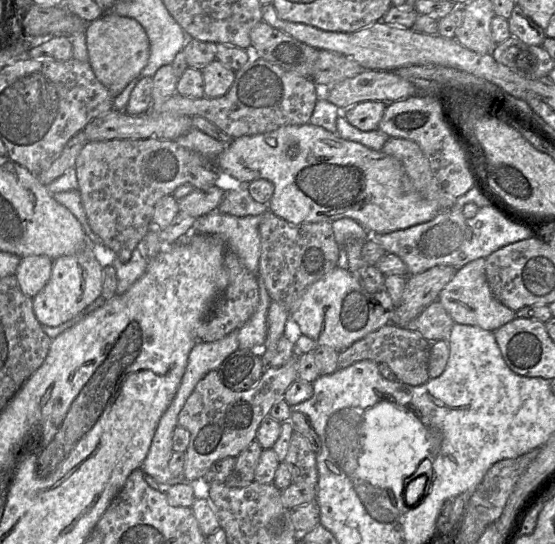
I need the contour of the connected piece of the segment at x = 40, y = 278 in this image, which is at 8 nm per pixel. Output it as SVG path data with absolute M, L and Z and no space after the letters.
M45 255L21 257L16 277L24 294L31 298L38 294L51 277L53 262Z

